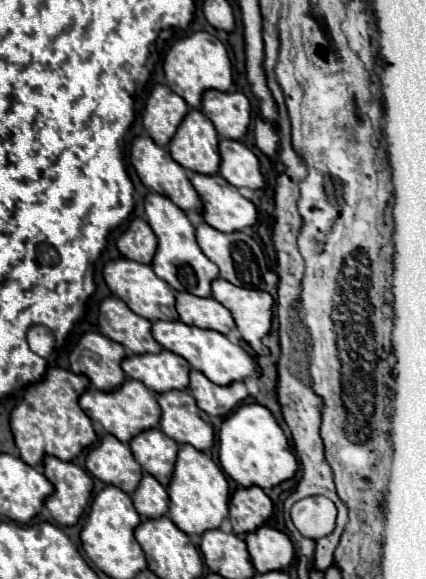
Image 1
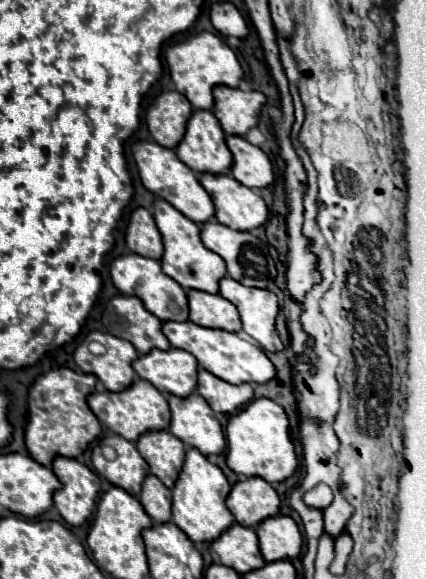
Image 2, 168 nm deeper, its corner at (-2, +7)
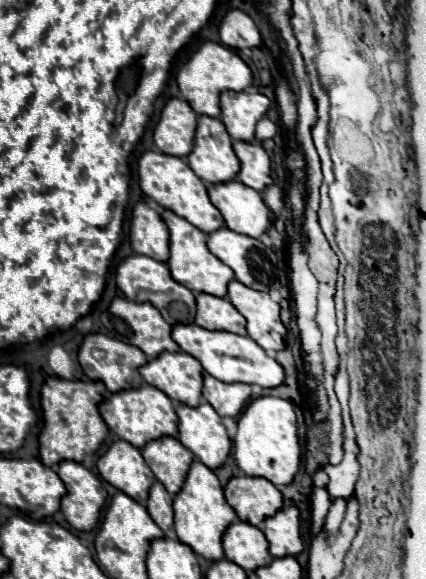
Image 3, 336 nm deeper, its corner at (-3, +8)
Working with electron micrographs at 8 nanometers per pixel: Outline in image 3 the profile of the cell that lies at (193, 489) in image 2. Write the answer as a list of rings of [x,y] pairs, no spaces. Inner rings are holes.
[[[196,459],[188,471],[182,491],[174,497],[174,529],[178,539],[184,545],[188,545],[196,555],[210,561],[218,561],[224,557],[222,535],[234,523],[234,519],[236,519],[236,513],[226,503],[218,477],[214,475],[212,469],[208,469],[204,463]]]

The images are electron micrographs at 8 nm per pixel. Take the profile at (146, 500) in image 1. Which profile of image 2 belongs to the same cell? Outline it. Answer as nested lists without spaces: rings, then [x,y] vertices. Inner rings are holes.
[[[149,474],[145,478],[139,500],[141,500],[145,512],[155,522],[171,520],[171,490],[159,478],[155,478],[155,474]]]

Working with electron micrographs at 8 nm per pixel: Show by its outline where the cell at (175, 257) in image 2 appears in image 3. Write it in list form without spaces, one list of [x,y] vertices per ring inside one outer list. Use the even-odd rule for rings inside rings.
[[[162,211],[162,219],[166,221],[166,225],[170,229],[168,267],[170,267],[172,277],[178,283],[182,283],[184,287],[188,287],[190,291],[208,293],[208,295],[216,295],[216,297],[226,297],[228,283],[234,279],[232,269],[228,269],[228,265],[224,265],[218,257],[212,257],[212,253],[208,253],[206,235],[200,229],[196,229],[194,225],[190,225],[186,219],[174,215],[172,211]]]

